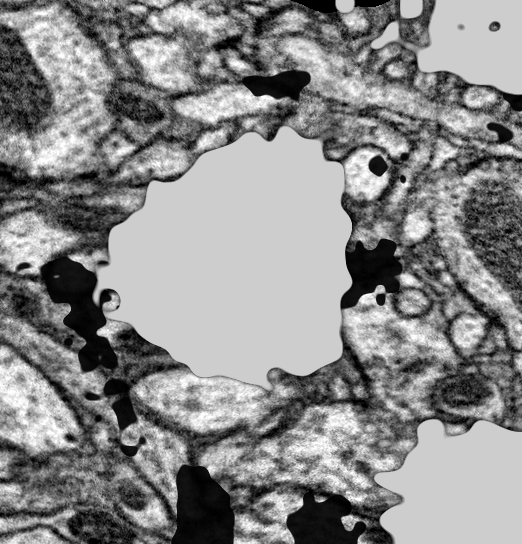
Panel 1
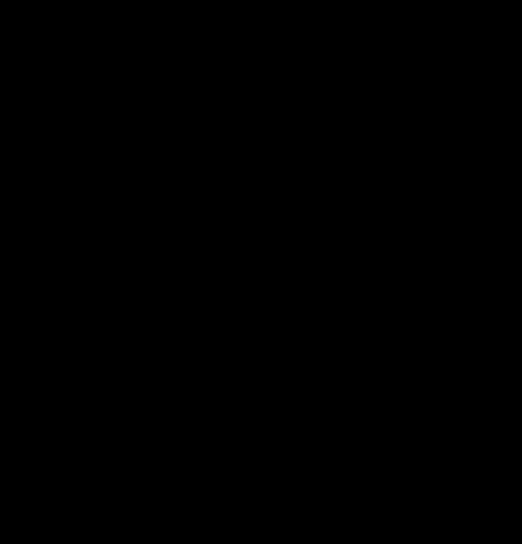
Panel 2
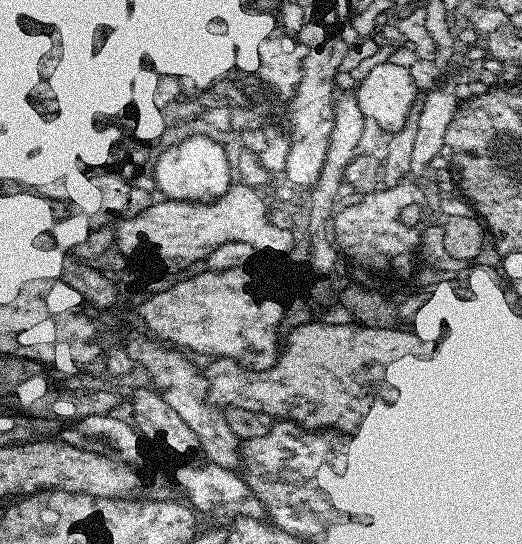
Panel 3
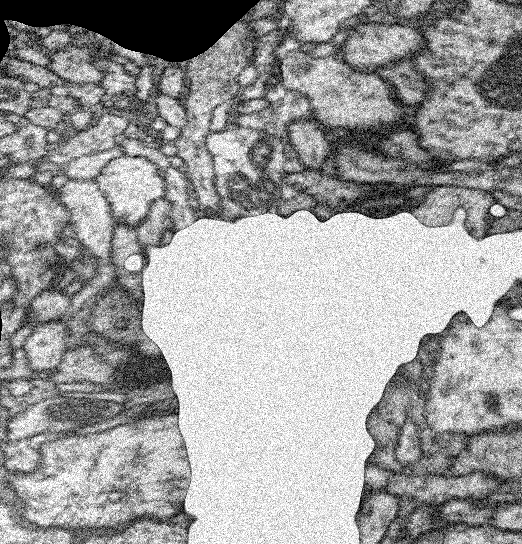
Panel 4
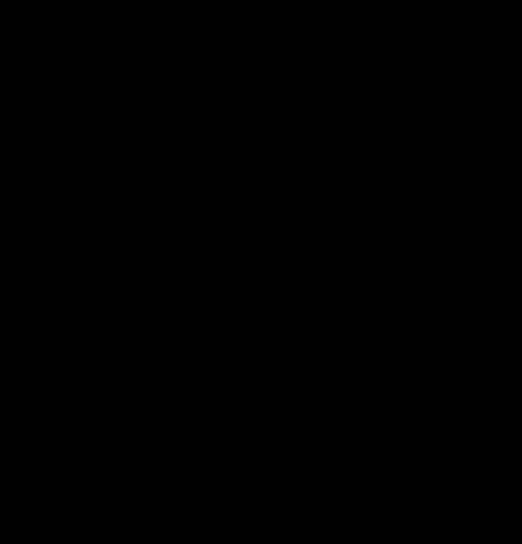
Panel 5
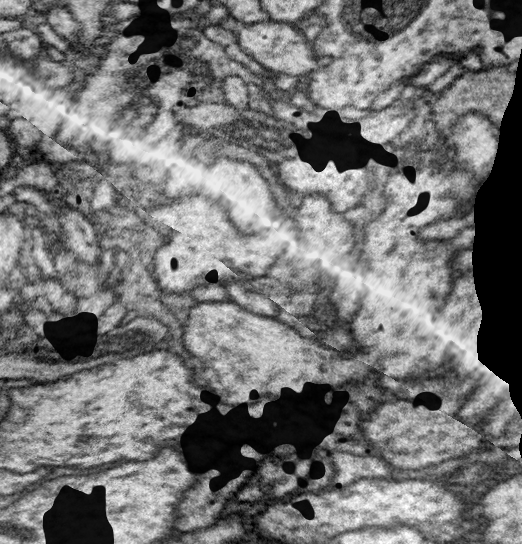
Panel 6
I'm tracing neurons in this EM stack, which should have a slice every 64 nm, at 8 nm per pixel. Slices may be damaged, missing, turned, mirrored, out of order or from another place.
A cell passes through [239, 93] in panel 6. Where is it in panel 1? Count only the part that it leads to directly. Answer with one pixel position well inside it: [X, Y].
[213, 142]

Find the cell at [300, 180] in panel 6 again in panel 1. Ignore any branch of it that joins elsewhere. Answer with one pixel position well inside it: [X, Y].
[21, 243]

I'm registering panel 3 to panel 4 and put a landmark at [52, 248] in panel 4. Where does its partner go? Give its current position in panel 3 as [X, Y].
[461, 154]

